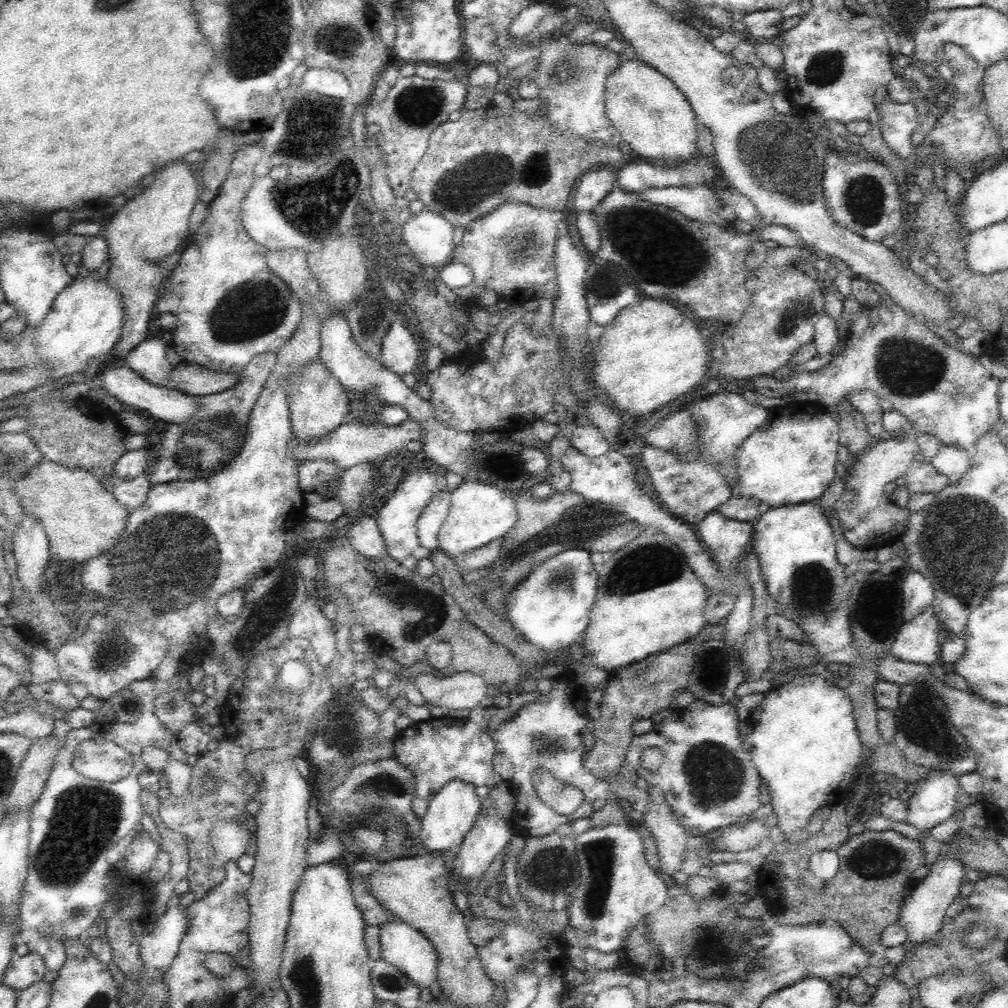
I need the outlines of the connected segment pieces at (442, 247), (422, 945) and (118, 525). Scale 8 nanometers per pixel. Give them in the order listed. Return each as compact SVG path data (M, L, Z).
M426 209L411 214L401 226L400 242L407 254L420 262L422 266L434 266L439 269L445 263L450 262L449 257L455 248L452 243L454 227L440 213L430 212Z
M400 919L390 920L380 926L381 959L400 970L420 989L427 988L437 980L438 959L432 943L411 924Z
M43 459L16 481L14 493L18 494L24 511L32 513L44 525L52 561L79 565L100 558L114 548L128 524L126 507L104 488L96 476L83 468Z

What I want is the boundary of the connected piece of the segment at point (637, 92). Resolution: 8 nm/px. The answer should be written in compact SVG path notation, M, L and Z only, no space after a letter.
M624 61L606 80L605 113L620 133L624 146L632 146L642 158L664 165L688 161L698 155L696 118L686 95L650 64Z

